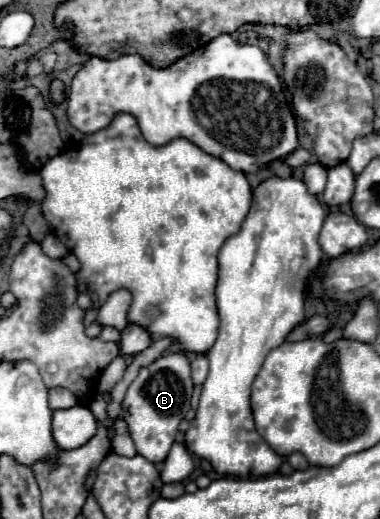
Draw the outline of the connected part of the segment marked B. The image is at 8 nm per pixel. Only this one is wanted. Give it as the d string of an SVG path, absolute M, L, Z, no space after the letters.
M184 352L166 354L140 370L138 378L128 386L126 398L122 402L122 408L128 412L124 414L124 420L130 428L130 436L138 454L154 464L164 462L170 446L174 444L178 424L190 410L192 388L194 384L190 376L190 358Z

